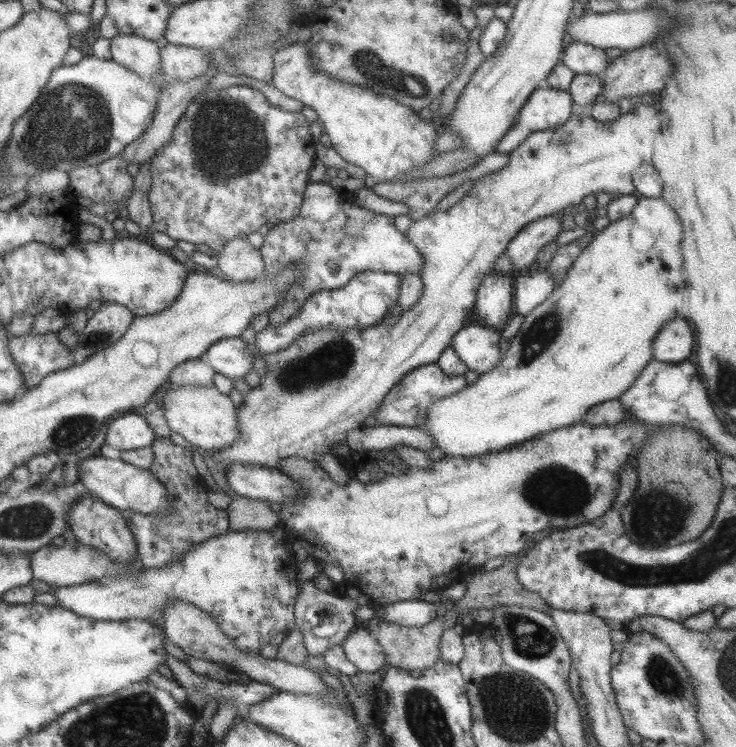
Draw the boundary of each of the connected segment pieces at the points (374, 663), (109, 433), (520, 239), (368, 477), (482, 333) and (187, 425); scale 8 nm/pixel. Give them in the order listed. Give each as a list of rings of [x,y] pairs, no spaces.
[[[368,630],[350,632],[342,646],[357,671],[372,674],[386,665],[385,650],[378,644],[375,633]]]
[[[135,413],[113,419],[106,431],[105,443],[120,451],[152,445],[157,436],[145,417]]]
[[[572,208],[558,211],[542,219],[527,224],[513,238],[506,249],[508,260],[512,261],[516,271],[532,266],[538,259],[540,250],[550,244],[563,231],[562,216]]]
[[[394,449],[351,450],[345,458],[340,457],[340,462],[352,479],[364,483],[378,482],[384,476],[400,476],[411,468]]]
[[[473,323],[462,327],[452,339],[451,347],[458,353],[469,370],[484,375],[496,368],[502,358],[501,333],[492,327]]]
[[[183,386],[171,388],[163,396],[167,423],[172,431],[200,449],[212,451],[226,448],[239,437],[239,416],[236,406],[228,395],[213,386]]]

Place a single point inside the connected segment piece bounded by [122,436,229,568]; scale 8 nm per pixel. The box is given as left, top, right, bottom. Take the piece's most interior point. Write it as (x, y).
(161, 538)

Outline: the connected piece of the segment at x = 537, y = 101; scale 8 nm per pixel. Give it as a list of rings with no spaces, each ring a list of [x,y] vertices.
[[[536,87],[521,108],[516,126],[502,137],[495,152],[510,154],[530,134],[558,129],[572,116],[572,110],[574,110],[574,101],[569,91]]]

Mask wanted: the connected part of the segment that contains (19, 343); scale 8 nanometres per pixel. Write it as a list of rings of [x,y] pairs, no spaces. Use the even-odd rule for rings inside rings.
[[[50,331],[9,338],[8,348],[23,376],[20,394],[34,388],[51,372],[64,370],[75,364],[75,355],[60,339],[60,332]]]

